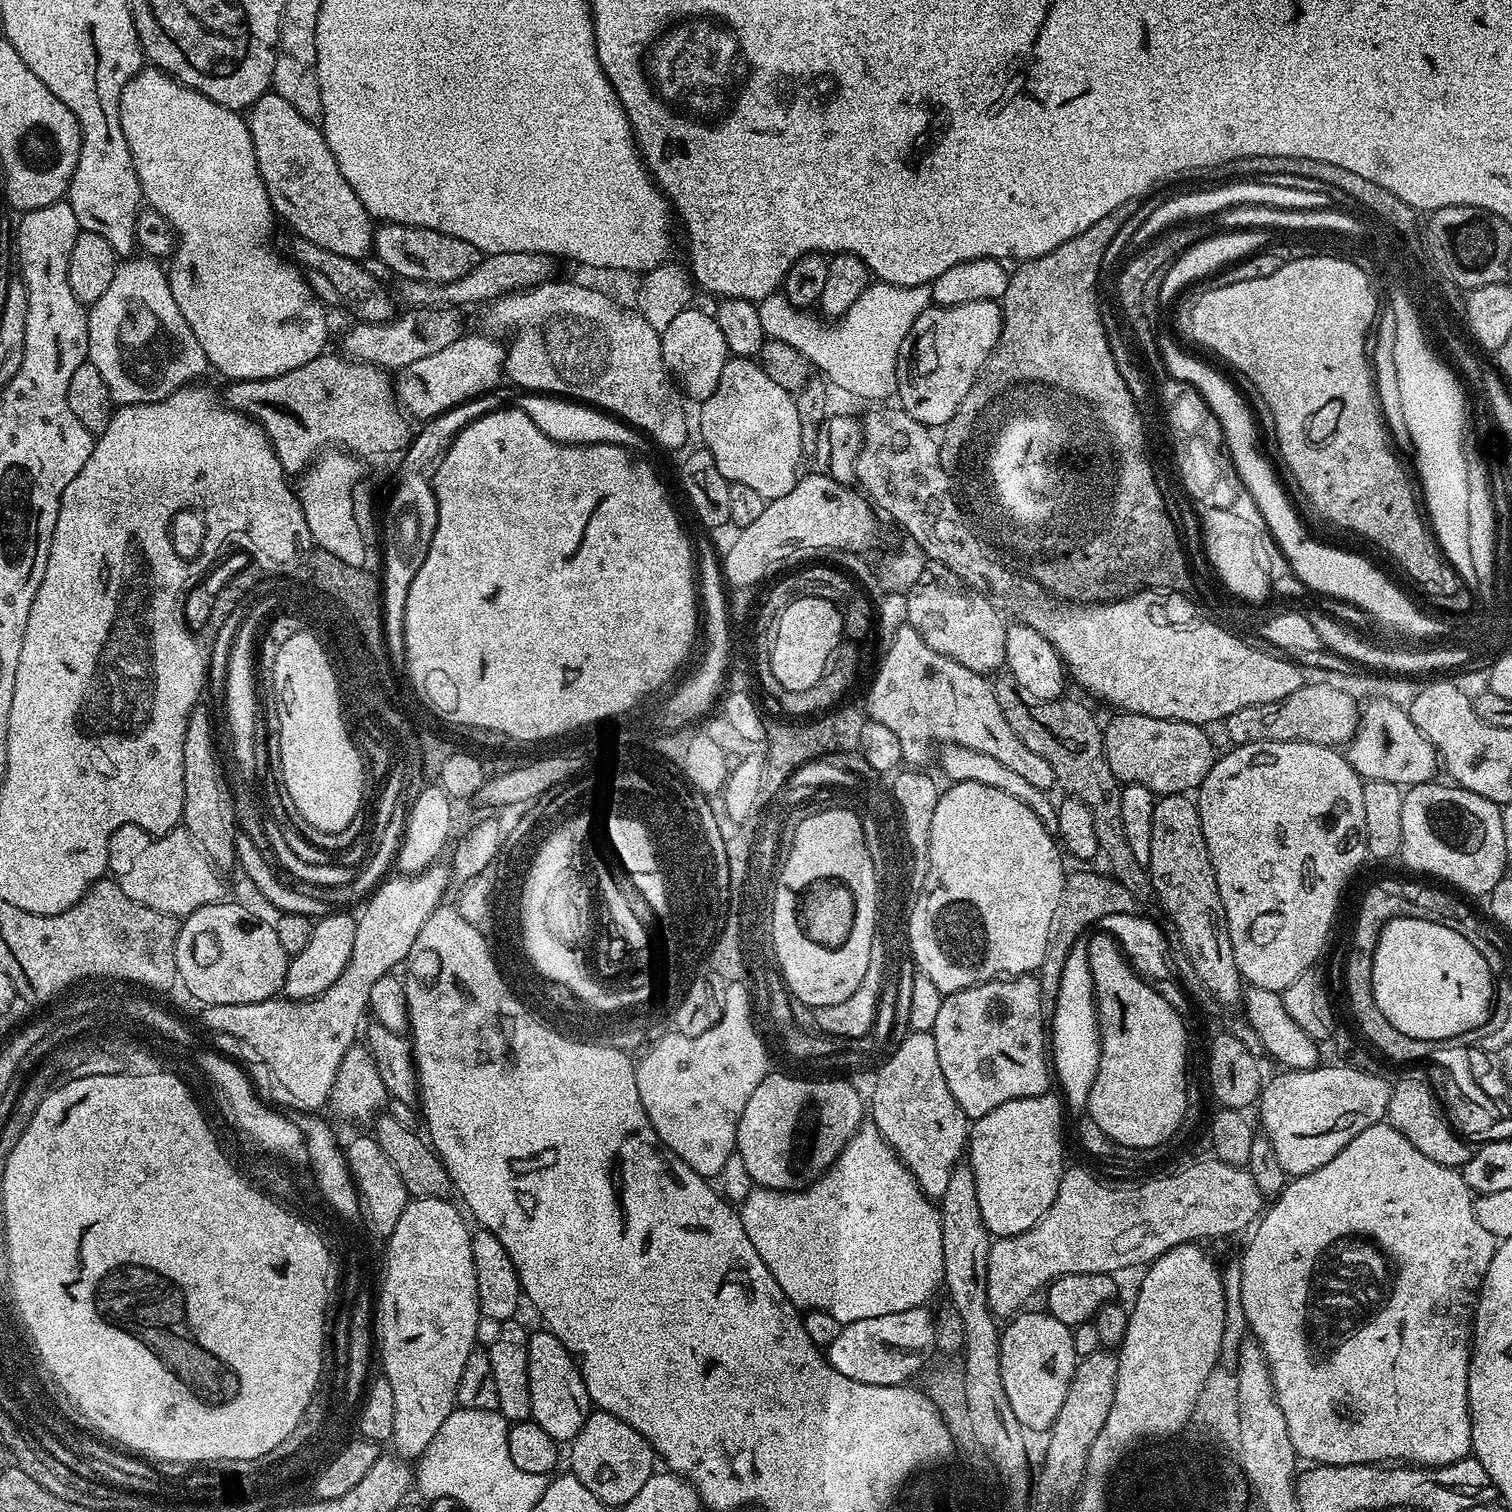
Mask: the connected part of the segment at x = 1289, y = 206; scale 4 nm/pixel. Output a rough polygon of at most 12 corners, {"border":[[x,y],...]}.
{"border":[[1238,180],[1157,203],[1131,245],[1147,245],[1187,220],[1240,204],[1327,209],[1316,193],[1265,180]]}

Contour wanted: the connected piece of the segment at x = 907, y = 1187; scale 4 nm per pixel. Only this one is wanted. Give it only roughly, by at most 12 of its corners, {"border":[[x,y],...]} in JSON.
{"border":[[865,1122],[738,1211],[801,1310],[923,1308],[937,1205]]}

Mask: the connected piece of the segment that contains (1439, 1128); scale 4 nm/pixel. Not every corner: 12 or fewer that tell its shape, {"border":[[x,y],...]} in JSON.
{"border":[[1429,1081],[1392,1084],[1387,1123],[1430,1162],[1472,1156]]}

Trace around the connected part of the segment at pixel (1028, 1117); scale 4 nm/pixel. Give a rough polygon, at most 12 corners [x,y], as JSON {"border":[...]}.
{"border":[[1045,1094],[974,1121],[982,1222],[1017,1236],[1050,1210],[1065,1105]]}

